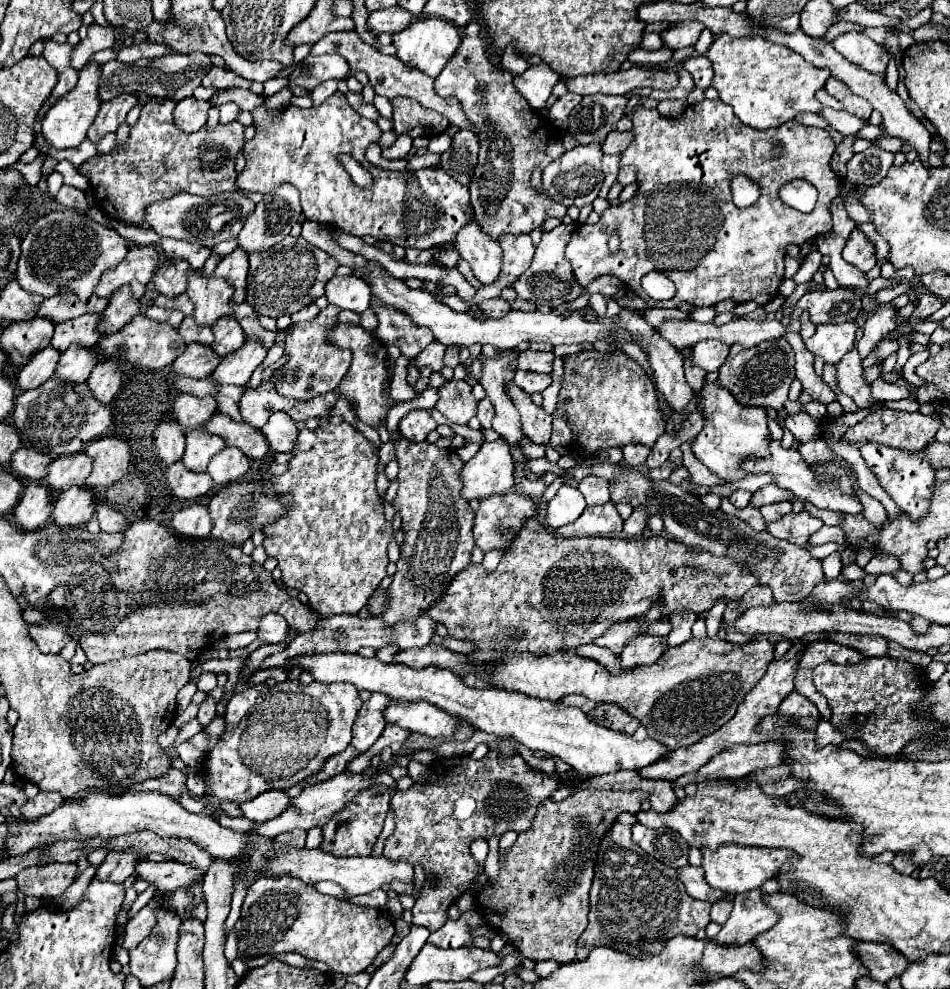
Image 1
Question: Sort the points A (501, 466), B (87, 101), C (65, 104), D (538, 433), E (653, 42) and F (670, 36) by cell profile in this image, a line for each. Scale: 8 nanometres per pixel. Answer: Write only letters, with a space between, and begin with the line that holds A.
A
B C
D
E
F

